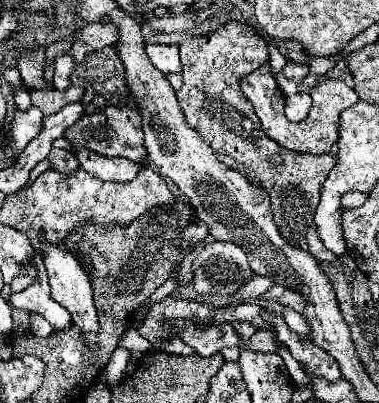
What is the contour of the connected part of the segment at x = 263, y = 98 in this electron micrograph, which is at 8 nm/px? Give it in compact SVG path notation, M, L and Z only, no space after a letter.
M264 64L258 70L244 76L240 80L240 88L242 88L244 96L254 104L254 112L260 118L262 130L266 132L266 136L270 136L274 142L278 142L280 146L284 146L288 150L308 152L308 154L326 154L332 150L334 142L338 140L340 112L358 102L358 96L350 86L346 86L340 80L326 80L314 88L314 104L310 108L308 118L300 124L292 124L284 116L284 96L272 78L270 64Z

